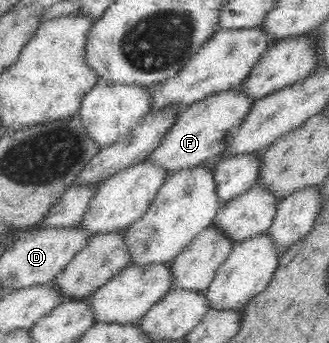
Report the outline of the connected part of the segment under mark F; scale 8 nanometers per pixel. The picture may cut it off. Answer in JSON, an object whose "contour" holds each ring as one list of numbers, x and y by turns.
{"contour":[[230,89,216,95,210,95,198,103,179,111,168,131,155,150,145,156,146,163,164,170,167,176,181,170,200,166,208,156,213,156,223,147,223,137,248,113,254,99,248,99,239,90]]}

